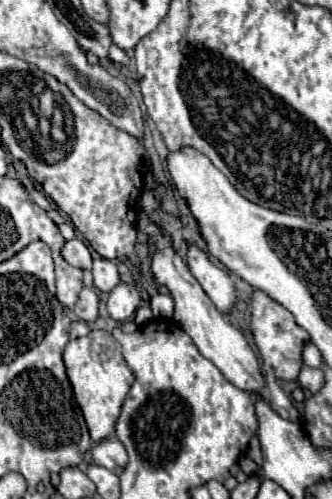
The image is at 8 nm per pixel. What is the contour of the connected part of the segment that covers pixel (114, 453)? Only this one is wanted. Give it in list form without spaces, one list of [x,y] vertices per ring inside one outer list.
[[[109,437],[101,443],[97,443],[91,449],[91,453],[93,453],[93,461],[97,465],[113,471],[115,475],[121,475],[125,465],[127,465],[127,451],[117,437]]]

